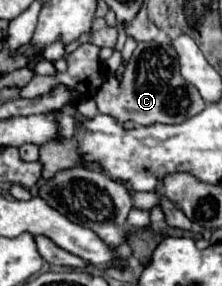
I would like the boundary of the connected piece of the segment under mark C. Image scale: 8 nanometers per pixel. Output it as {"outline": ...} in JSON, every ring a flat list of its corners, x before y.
{"outline":[[137,43,137,49,125,65,123,79,107,75,95,93,95,103,99,111,119,121,133,121,135,125,181,123,205,107,197,87,181,77,175,49,159,43]]}

